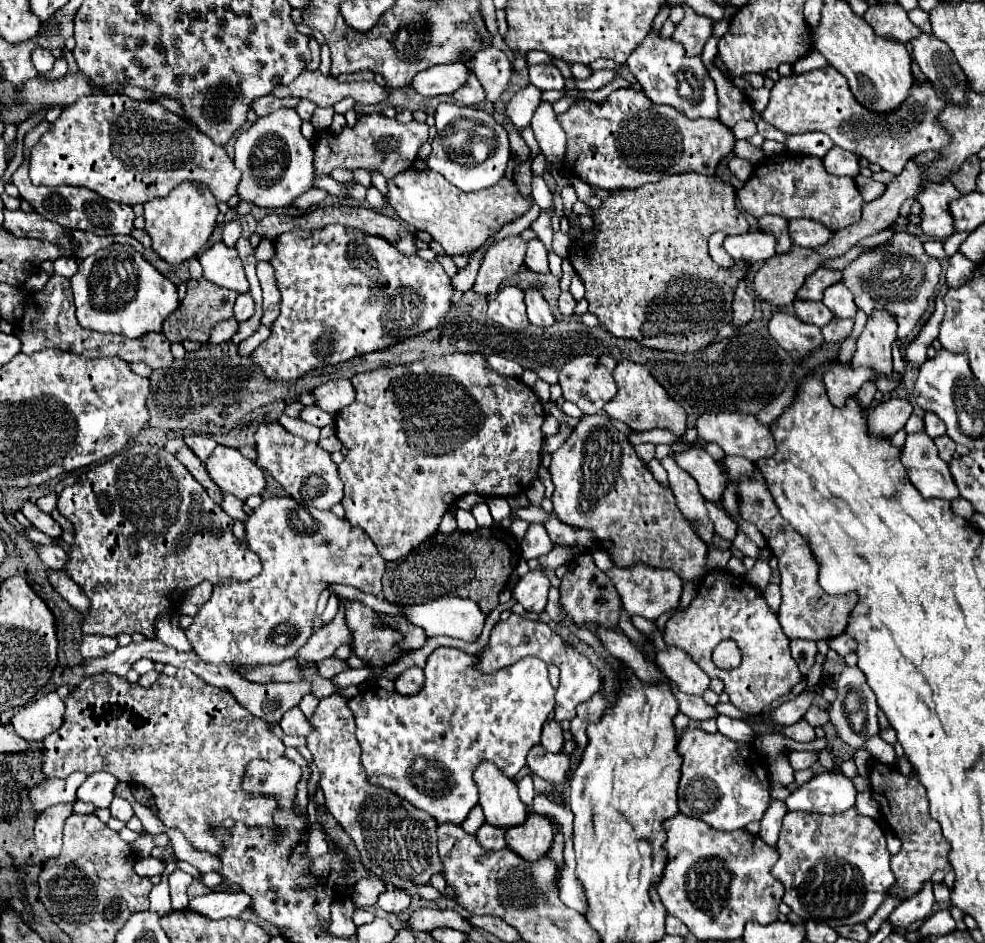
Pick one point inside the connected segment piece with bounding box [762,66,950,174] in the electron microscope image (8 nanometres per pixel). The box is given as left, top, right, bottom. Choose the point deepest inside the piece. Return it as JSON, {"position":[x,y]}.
{"position":[820,100]}

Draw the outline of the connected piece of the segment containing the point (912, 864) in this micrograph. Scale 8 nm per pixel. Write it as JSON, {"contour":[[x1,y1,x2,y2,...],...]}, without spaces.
{"contour":[[870,760,868,780,870,780,872,798,880,804,880,812,884,814,886,822,890,824,890,828,902,842,900,852,894,854,890,860,890,868,896,876,896,884,886,894,906,900,906,898,918,894,922,890,924,882,928,882,936,870,948,868,950,844,944,840,940,824,928,814,926,790,920,784,920,780,916,778,916,774,904,776,898,770,898,766,882,764,880,760]]}

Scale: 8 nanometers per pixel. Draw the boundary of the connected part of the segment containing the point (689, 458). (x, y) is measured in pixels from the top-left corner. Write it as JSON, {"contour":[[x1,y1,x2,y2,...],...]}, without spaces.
{"contour":[[688,448,684,452,674,452,672,454,676,464,686,470,700,488,700,494,706,500,720,500,724,492,724,464,718,464,710,458,710,454,702,448]]}

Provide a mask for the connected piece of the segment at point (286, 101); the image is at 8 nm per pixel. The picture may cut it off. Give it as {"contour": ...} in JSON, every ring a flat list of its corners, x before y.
{"contour":[[270,94,270,96,262,96,254,100,250,104,250,110,254,110,258,116,266,116,278,108,294,108,294,104,298,104,298,98,274,98]]}

